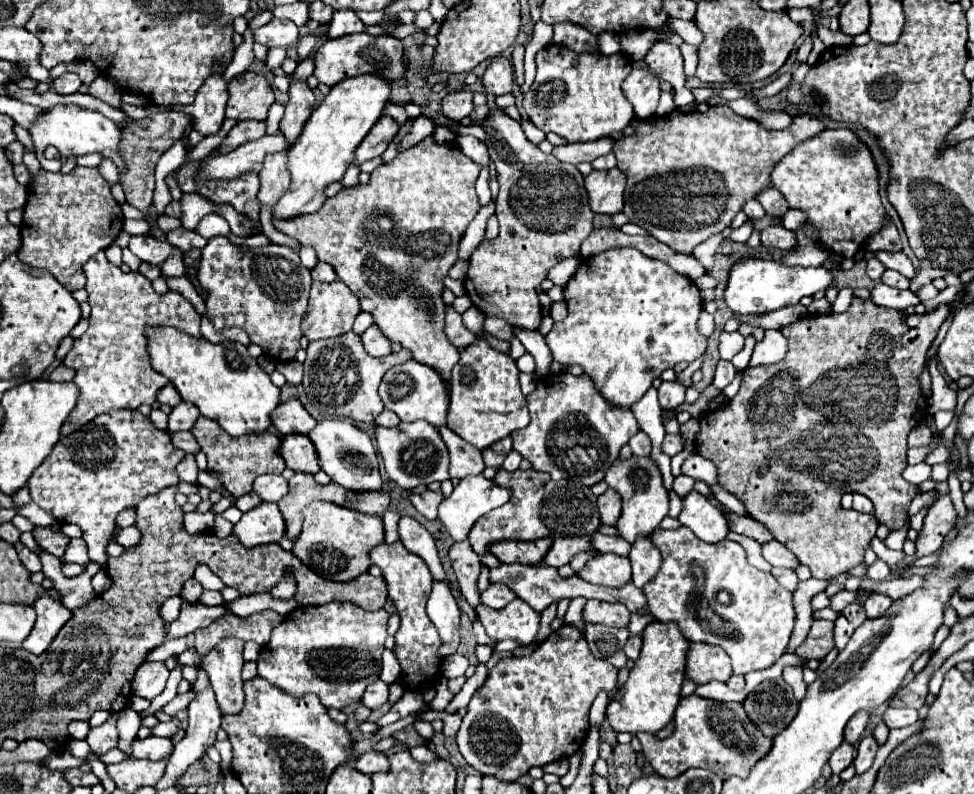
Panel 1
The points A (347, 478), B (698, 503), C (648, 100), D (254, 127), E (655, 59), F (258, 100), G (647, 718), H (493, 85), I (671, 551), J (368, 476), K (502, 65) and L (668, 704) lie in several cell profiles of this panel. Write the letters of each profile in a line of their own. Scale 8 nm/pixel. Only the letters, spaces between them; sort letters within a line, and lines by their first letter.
A J
B
C
D
E
F
G L
H K
I

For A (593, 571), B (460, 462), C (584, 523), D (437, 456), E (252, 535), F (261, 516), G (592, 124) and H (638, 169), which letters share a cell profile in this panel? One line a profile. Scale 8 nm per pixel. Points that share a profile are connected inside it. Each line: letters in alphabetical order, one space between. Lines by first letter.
A
B
C
D
E F
G
H

